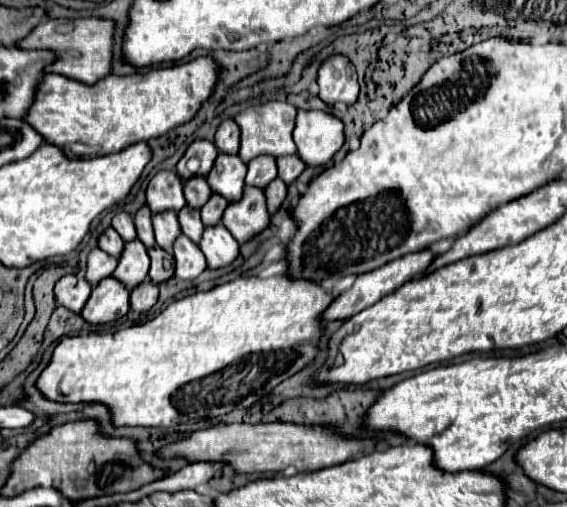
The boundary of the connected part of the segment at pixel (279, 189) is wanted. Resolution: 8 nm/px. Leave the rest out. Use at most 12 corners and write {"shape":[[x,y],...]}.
{"shape":[[278,177],[264,189],[270,215],[286,197],[286,187]]}

